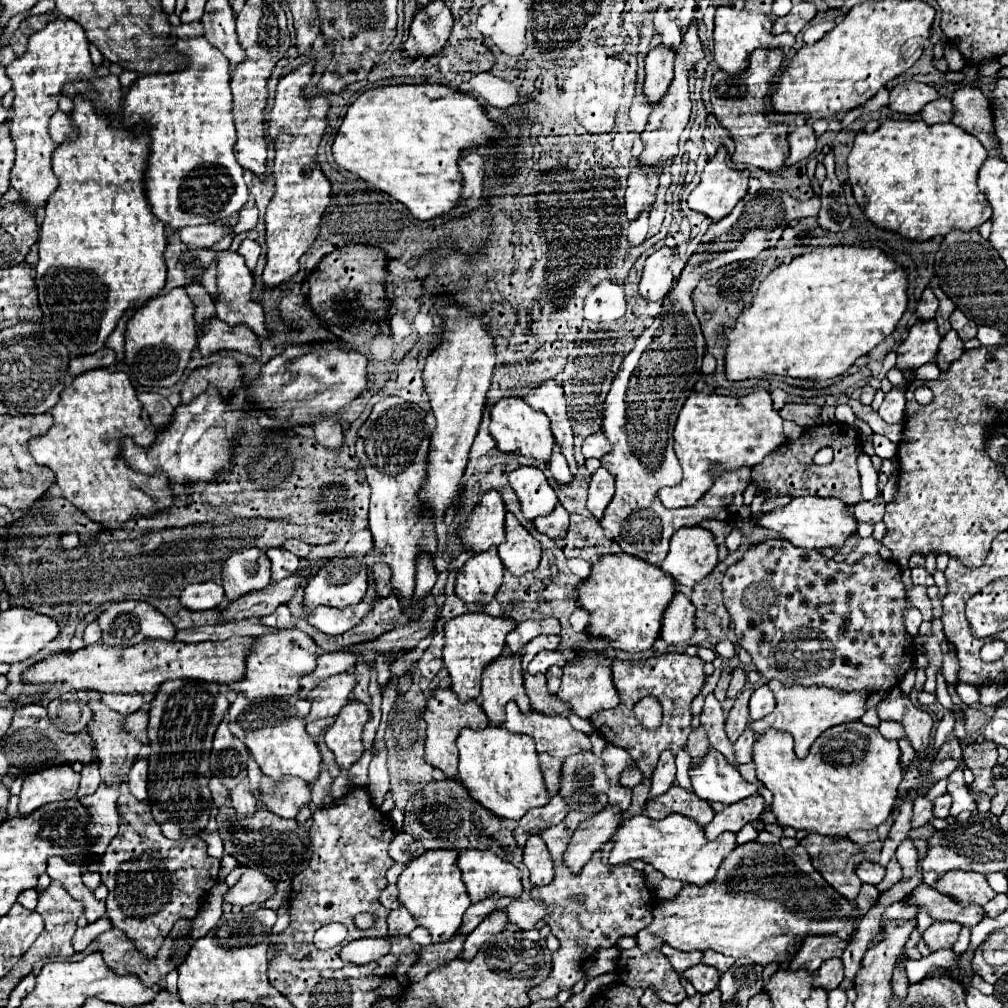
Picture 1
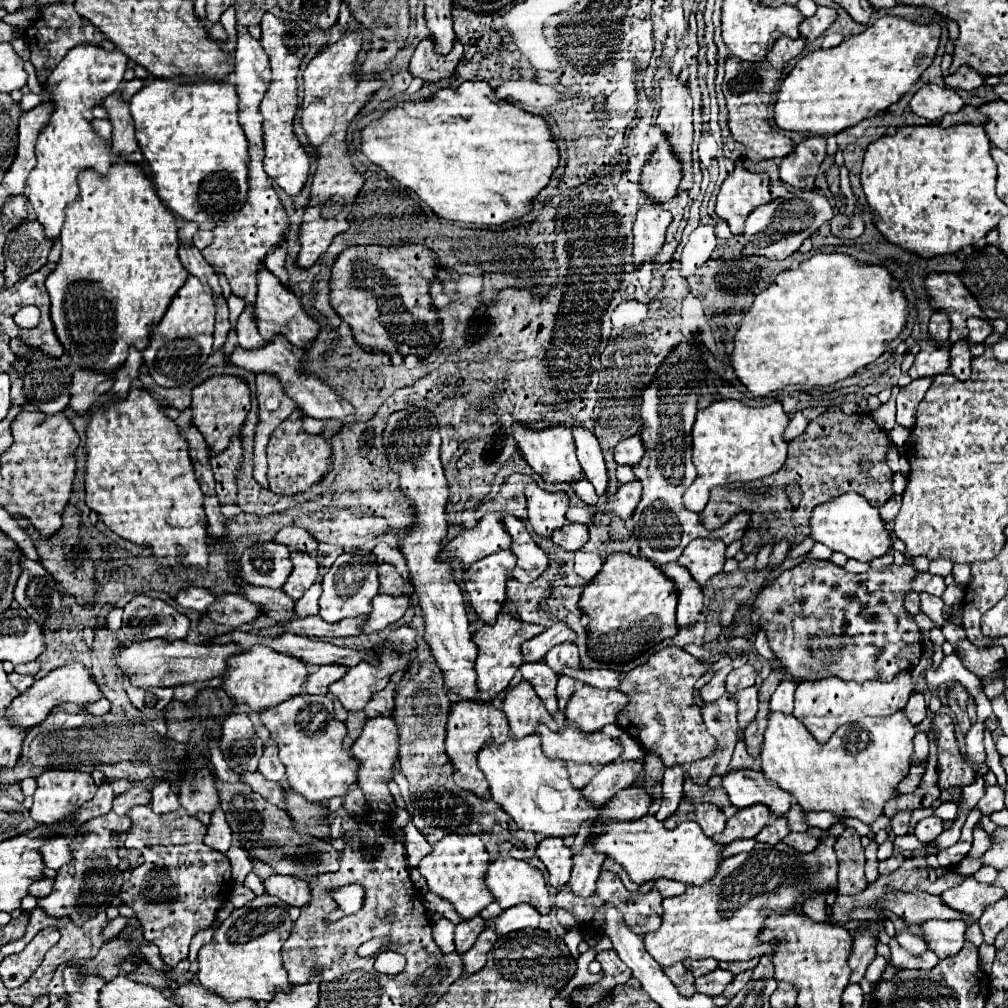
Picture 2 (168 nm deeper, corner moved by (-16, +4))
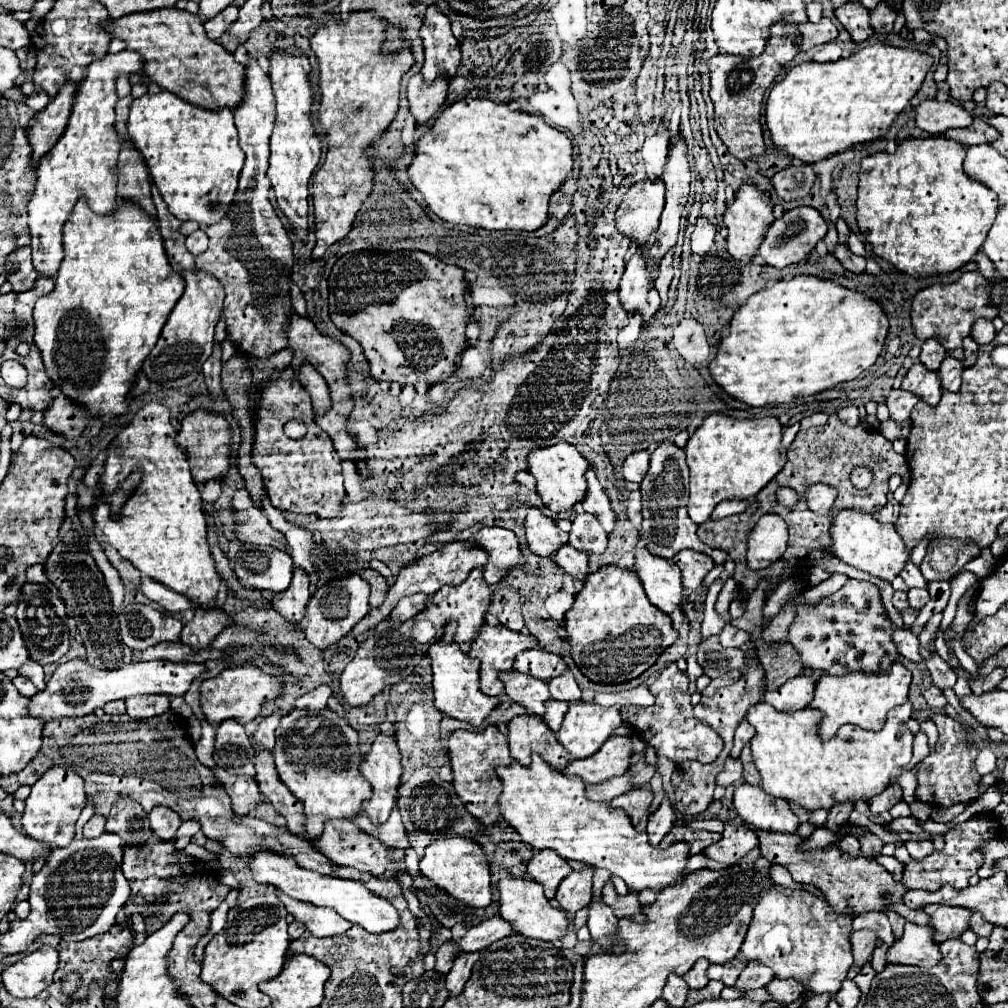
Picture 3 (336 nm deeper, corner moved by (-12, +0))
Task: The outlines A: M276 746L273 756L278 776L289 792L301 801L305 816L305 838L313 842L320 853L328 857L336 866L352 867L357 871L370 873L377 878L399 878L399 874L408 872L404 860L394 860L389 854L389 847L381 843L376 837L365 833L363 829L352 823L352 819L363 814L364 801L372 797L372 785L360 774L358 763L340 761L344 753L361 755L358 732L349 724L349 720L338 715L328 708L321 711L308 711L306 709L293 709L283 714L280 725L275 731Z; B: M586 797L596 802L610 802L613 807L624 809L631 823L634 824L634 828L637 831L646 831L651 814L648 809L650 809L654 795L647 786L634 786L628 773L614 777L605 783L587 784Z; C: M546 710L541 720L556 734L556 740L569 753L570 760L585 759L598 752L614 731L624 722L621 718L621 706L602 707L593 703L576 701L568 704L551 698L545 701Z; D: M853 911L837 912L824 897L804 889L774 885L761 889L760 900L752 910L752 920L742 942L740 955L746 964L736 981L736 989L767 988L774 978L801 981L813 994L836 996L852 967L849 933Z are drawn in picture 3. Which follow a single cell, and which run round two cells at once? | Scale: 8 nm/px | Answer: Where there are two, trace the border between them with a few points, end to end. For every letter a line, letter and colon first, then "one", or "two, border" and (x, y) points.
A: two, border (351, 820), (346, 818), (328, 820), (314, 843)
B: two, border (637, 787), (623, 792), (609, 801)
C: two, border (569, 704), (563, 719), (556, 733)
D: two, border (746, 961), (758, 960), (765, 964), (774, 973), (775, 977)

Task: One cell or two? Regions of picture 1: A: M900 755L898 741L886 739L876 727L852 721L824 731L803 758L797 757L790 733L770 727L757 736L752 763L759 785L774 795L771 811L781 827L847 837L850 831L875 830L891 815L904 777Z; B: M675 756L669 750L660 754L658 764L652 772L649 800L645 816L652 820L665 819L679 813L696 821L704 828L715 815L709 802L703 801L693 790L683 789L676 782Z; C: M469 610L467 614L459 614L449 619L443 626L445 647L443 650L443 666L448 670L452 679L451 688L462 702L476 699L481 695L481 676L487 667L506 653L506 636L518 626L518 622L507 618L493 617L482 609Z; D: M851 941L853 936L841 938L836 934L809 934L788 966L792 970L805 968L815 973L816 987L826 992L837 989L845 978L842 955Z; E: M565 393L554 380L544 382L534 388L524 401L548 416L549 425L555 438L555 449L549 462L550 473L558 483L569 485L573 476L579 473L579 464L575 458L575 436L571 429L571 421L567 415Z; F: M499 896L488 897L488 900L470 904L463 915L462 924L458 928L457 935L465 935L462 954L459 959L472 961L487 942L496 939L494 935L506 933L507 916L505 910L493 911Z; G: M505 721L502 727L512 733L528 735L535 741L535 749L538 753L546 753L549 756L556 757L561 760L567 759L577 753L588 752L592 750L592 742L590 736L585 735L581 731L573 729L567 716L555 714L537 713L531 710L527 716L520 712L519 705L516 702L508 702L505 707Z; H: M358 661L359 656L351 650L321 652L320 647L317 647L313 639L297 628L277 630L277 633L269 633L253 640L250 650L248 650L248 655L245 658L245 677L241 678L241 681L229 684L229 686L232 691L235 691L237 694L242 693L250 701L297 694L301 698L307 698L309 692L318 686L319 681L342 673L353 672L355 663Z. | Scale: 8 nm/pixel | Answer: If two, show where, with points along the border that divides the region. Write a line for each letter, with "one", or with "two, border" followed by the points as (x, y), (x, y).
A: one
B: two, border (675, 783), (658, 796), (649, 800)
C: one
D: two, border (841, 958), (828, 958), (816, 972)
E: two, border (555, 444), (559, 447), (560, 454), (564, 458), (572, 476)
F: two, border (493, 912), (490, 912), (467, 936)
G: one
H: two, border (321, 652), (315, 659), (313, 669), (299, 681), (299, 693)

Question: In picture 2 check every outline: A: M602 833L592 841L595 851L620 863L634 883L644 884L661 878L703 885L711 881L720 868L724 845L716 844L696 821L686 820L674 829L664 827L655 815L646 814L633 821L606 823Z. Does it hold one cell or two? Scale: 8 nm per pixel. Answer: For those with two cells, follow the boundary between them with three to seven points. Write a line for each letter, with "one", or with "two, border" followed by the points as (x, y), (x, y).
A: one

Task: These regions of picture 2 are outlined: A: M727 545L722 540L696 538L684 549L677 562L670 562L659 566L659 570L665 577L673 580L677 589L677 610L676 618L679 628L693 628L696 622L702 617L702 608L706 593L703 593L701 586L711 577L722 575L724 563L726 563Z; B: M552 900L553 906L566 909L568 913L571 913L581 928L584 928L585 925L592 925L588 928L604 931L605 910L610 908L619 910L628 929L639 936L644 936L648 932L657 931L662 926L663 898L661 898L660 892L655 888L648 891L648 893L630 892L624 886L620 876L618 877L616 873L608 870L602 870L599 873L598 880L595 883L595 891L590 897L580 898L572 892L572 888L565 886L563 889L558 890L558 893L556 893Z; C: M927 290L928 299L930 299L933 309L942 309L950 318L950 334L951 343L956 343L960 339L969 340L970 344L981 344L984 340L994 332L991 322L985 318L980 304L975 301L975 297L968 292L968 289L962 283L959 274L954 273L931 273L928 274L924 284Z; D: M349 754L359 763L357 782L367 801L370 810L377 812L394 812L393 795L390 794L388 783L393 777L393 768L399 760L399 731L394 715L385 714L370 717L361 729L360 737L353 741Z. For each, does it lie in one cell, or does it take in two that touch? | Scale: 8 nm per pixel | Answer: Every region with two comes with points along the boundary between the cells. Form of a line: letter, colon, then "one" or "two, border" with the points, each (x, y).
A: two, border (677, 563), (681, 564), (700, 586)
B: one
C: two, border (984, 318), (970, 316), (965, 321), (968, 329), (967, 338)
D: one

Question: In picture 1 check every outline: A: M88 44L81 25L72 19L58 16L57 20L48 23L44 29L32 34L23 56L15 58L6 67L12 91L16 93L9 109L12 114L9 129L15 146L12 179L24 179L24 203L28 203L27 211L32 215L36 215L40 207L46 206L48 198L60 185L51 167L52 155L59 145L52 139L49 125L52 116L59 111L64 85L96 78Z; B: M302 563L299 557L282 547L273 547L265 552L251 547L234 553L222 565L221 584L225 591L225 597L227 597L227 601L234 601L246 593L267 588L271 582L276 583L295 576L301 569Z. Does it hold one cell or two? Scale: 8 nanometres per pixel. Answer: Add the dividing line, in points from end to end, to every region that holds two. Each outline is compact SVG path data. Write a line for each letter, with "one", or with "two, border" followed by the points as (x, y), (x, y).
A: one
B: two, border (265, 552), (270, 562), (271, 581)

